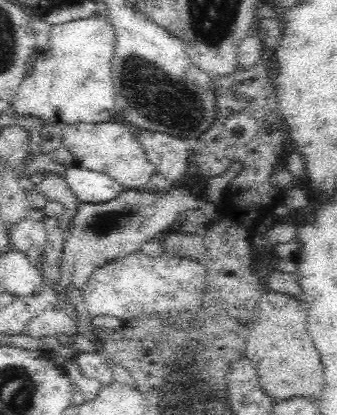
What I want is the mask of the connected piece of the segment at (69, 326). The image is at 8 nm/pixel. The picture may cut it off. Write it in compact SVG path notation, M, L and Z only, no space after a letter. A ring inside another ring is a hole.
M56 302L49 304L41 316L31 318L24 327L22 335L37 340L47 336L75 335L76 333L76 321Z

